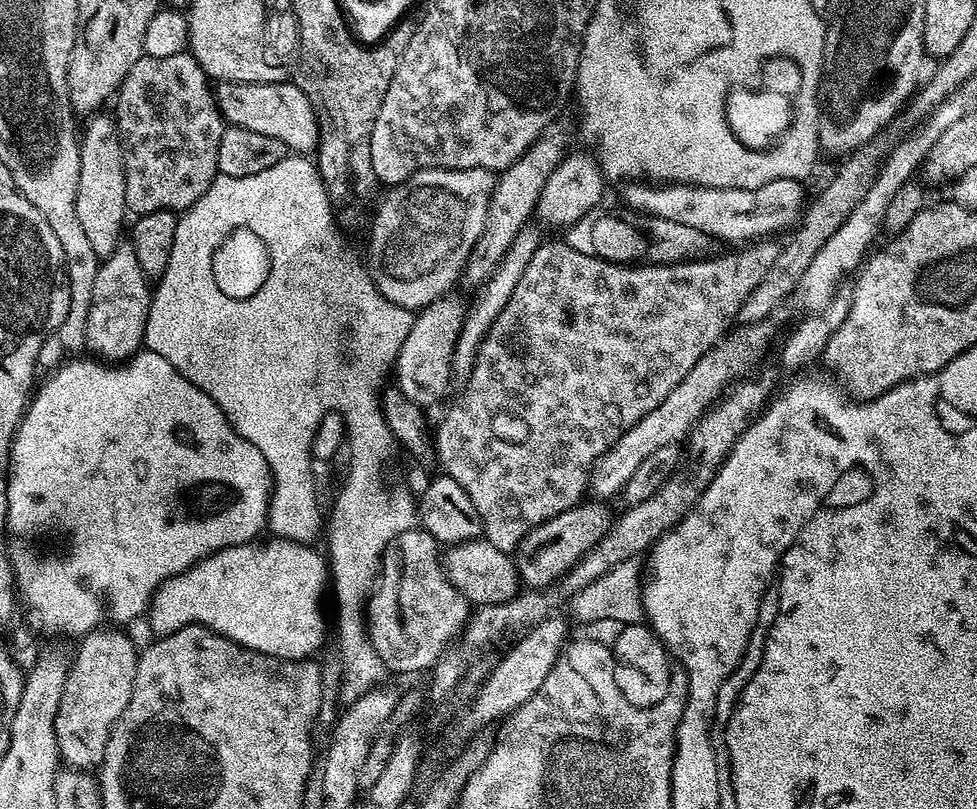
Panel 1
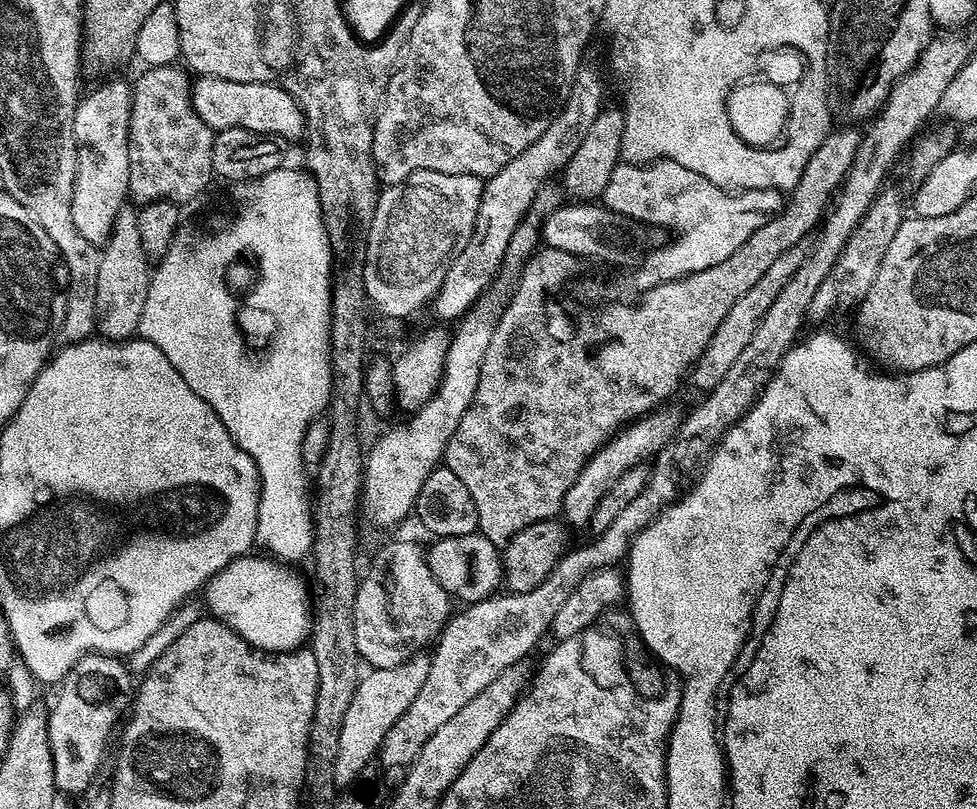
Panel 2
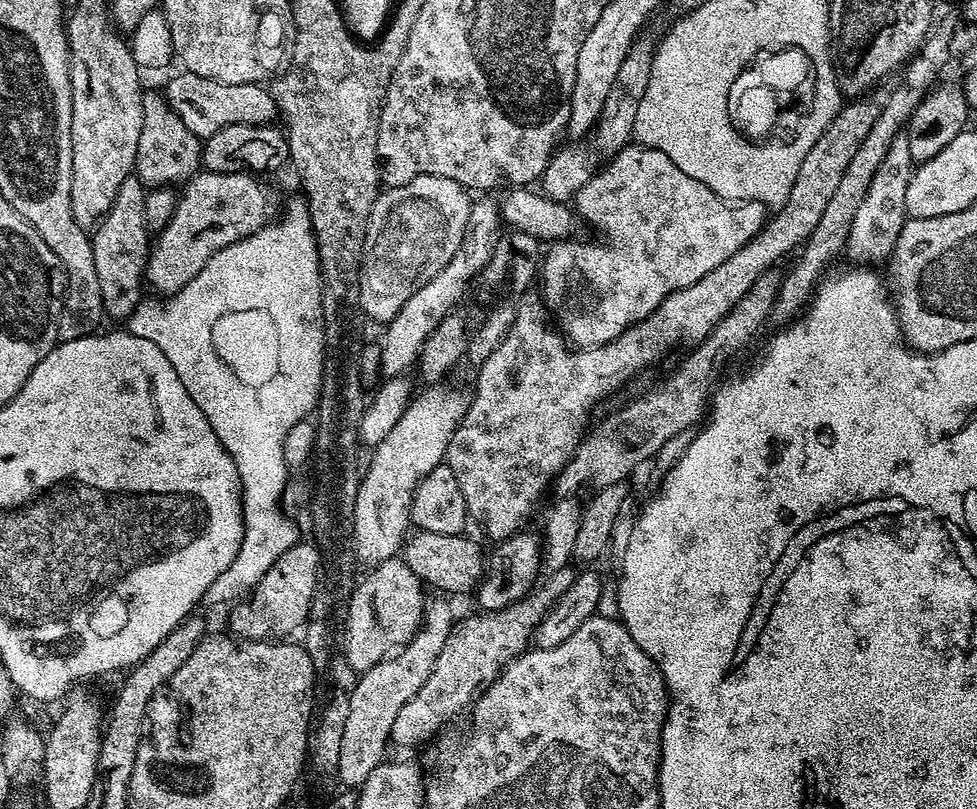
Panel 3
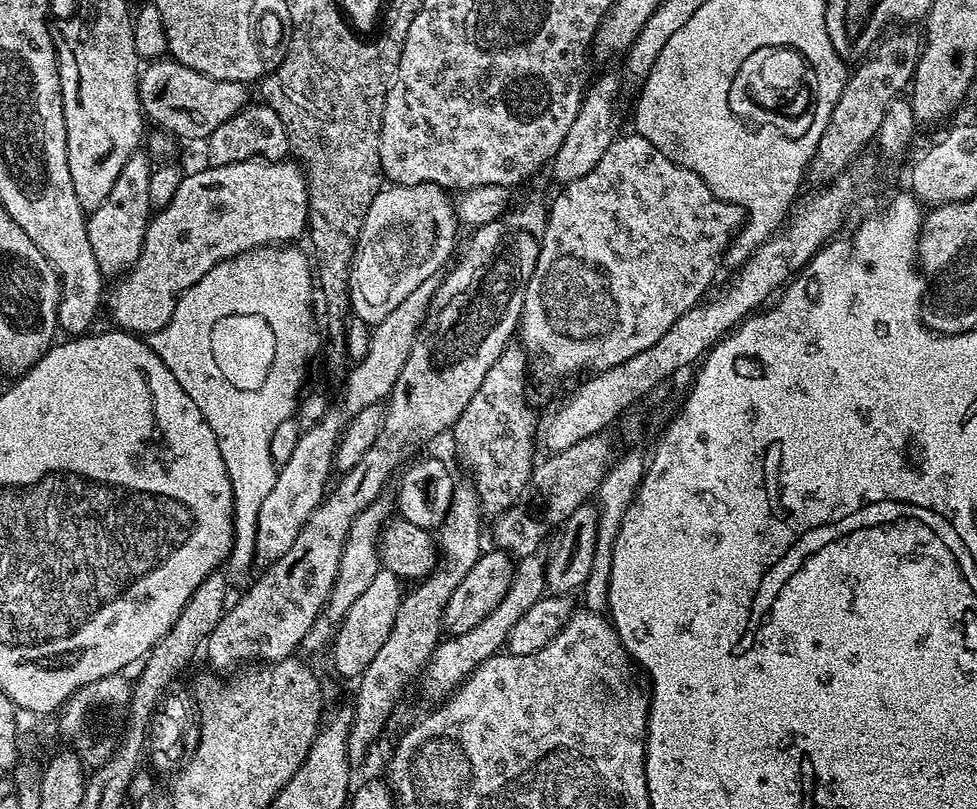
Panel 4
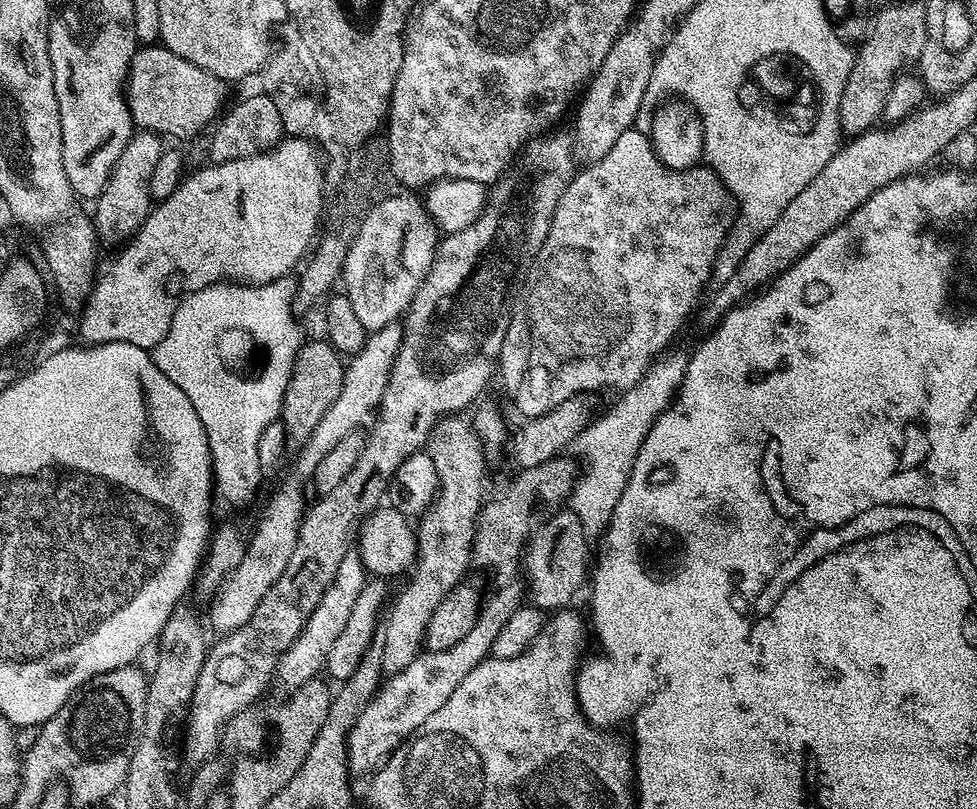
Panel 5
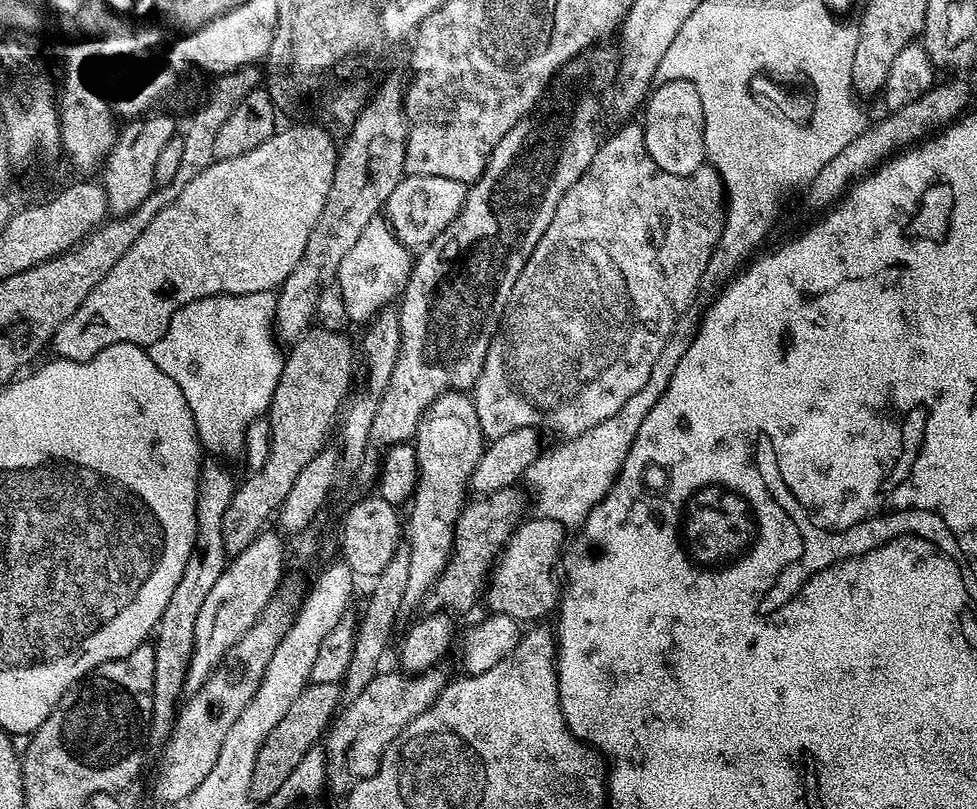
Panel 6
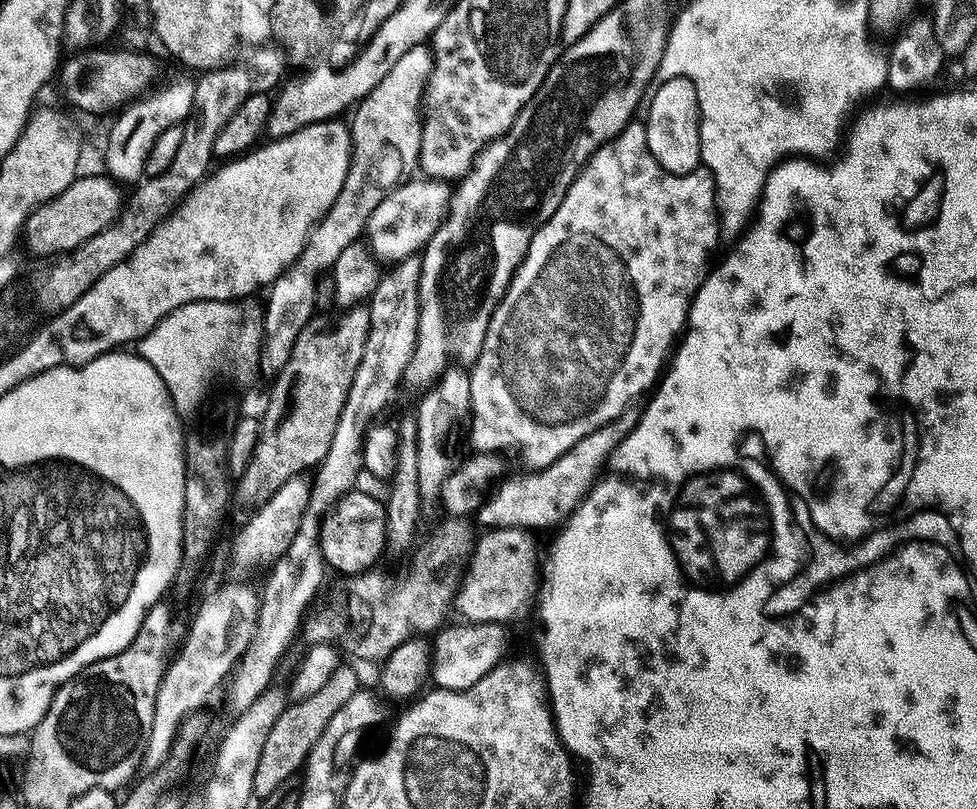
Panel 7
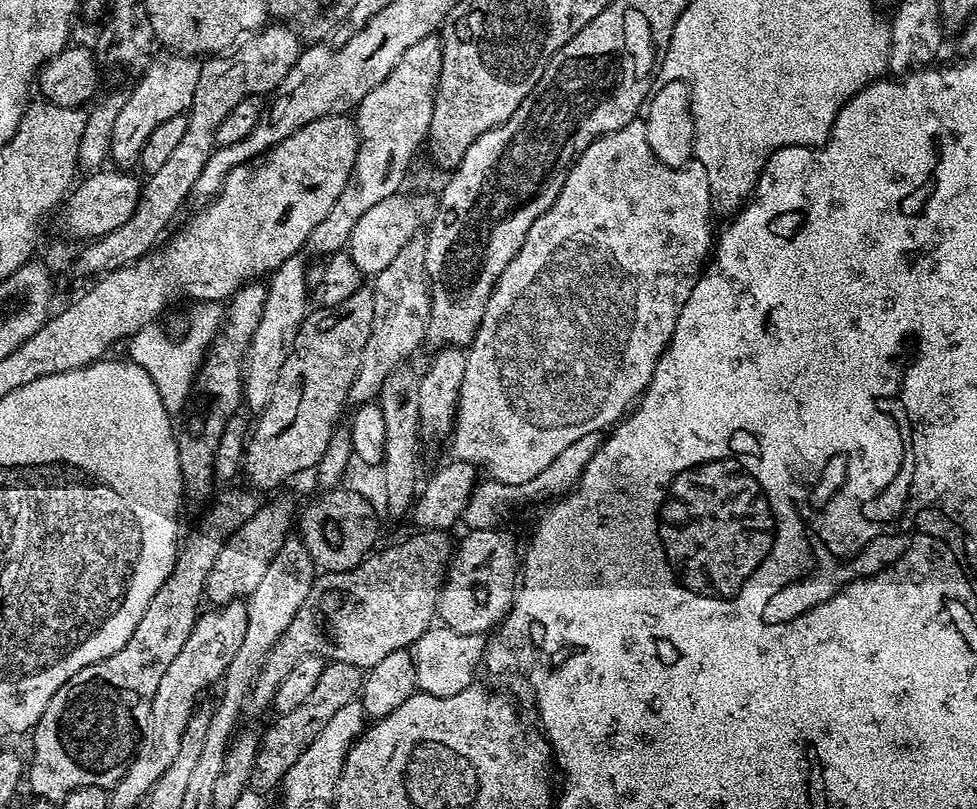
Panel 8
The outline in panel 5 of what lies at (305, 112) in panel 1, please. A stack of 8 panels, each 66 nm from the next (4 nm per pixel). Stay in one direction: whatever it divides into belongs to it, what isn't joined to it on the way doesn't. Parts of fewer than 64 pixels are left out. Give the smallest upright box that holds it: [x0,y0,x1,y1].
[126,46,228,138]

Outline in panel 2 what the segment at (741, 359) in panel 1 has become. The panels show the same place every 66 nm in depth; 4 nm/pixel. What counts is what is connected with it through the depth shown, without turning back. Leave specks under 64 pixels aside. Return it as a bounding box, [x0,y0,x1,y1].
[562,411,678,529]

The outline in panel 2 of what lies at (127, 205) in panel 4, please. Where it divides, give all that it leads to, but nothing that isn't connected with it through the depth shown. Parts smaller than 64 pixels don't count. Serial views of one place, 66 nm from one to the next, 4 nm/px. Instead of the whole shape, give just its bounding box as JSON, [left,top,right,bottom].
[98,206,150,320]

